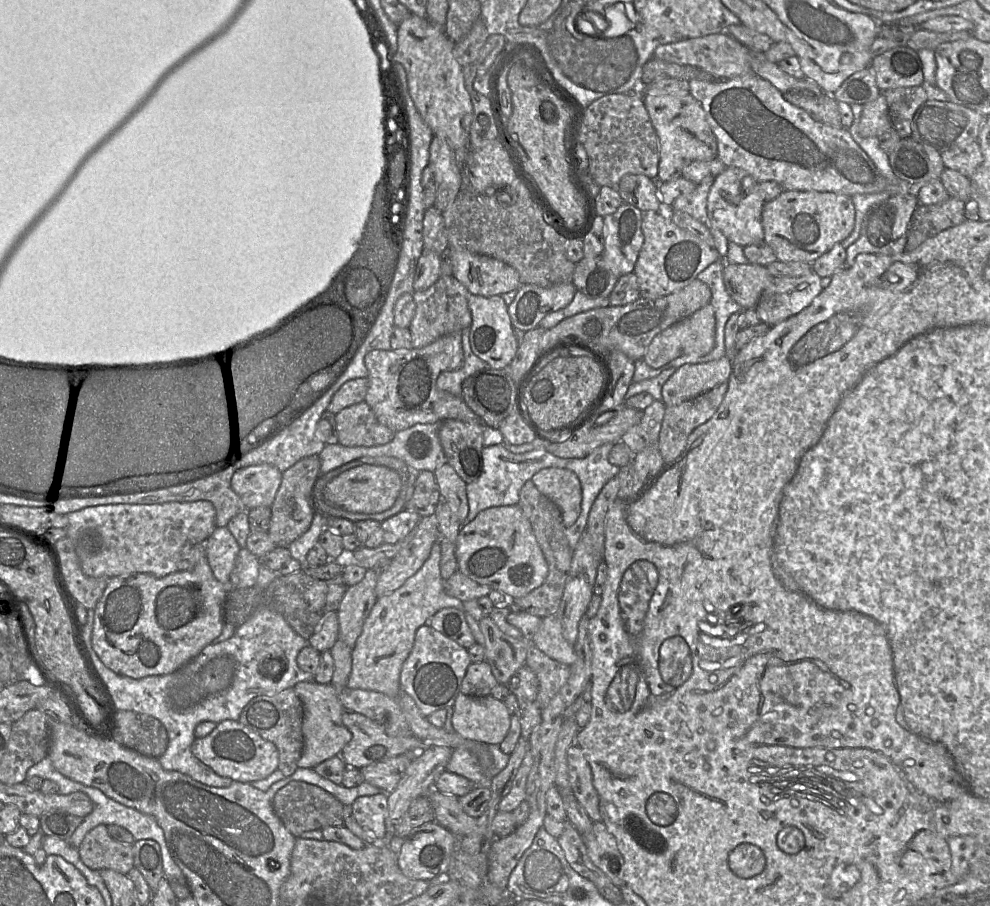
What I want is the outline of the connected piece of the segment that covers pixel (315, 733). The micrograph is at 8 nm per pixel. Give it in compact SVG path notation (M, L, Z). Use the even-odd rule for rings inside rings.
M314 681L299 682L294 686L294 691L304 709L302 724L304 748L298 761L298 767L313 769L321 762L340 755L342 748L350 742L352 734L342 722L342 715L346 710L332 684L319 684Z

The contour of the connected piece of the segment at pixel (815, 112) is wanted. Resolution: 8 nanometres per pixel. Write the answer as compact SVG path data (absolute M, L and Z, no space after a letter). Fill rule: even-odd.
M795 91L782 94L787 102L805 110L814 120L835 128L843 127L837 102L830 94L824 93L820 97L808 97Z

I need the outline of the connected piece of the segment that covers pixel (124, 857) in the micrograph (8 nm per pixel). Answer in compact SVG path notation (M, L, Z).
M103 824L91 829L77 849L82 862L92 870L110 869L127 875L134 867L132 845L113 839Z

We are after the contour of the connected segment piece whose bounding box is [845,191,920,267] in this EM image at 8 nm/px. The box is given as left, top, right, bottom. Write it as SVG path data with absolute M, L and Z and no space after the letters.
M907 191L891 194L885 201L875 205L865 215L861 224L860 235L858 239L853 242L848 248L846 248L845 266L851 267L855 262L856 256L860 253L871 253L890 256L904 252L906 250L908 225L913 212L919 204L920 202L915 192Z

